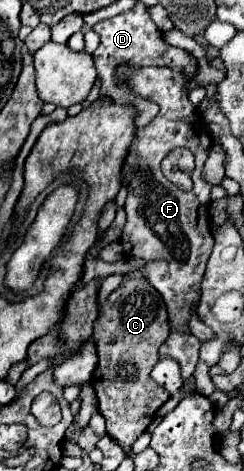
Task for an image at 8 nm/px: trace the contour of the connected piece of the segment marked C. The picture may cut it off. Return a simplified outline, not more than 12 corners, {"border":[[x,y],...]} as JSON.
{"border":[[123,281],[93,329],[107,435],[127,451],[169,399],[149,375],[165,301]]}

